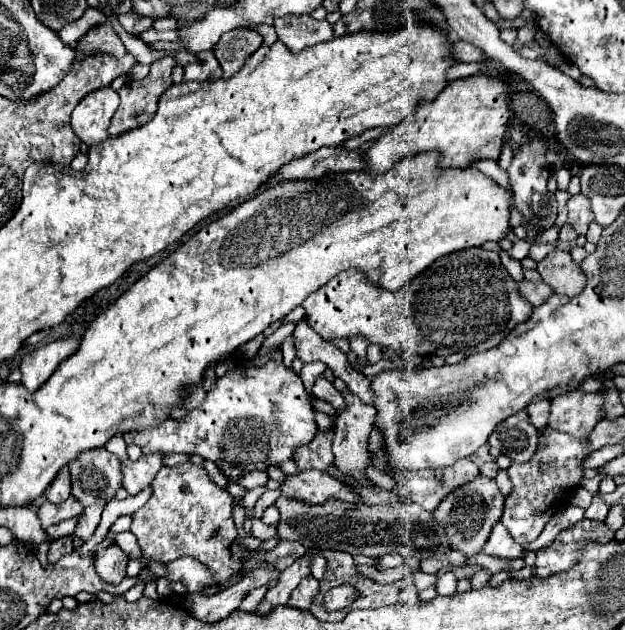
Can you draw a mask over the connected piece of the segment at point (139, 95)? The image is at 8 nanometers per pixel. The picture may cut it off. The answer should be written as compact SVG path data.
M162 57L150 65L148 77L144 77L142 81L124 83L124 87L118 91L120 107L108 127L110 135L120 135L124 131L138 127L140 115L142 119L150 119L154 115L160 95L172 85L170 73L174 67L174 57Z

